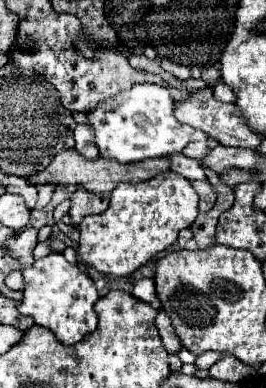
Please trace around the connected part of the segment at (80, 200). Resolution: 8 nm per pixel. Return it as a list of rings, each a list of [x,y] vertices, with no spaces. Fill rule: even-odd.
[[[76,189],[72,195],[72,209],[70,209],[70,219],[72,227],[78,227],[84,217],[104,213],[108,209],[108,197],[106,195],[92,195],[84,189]]]

